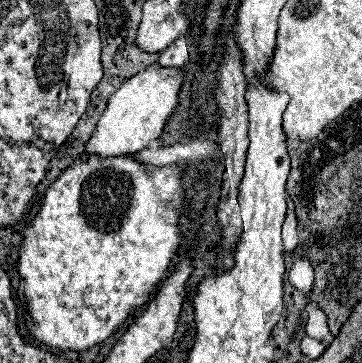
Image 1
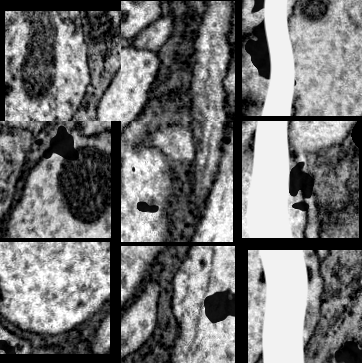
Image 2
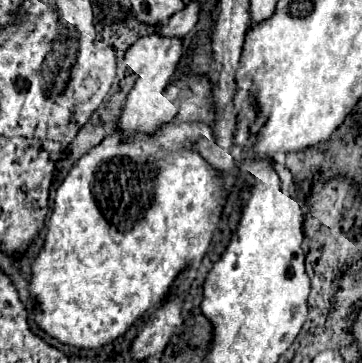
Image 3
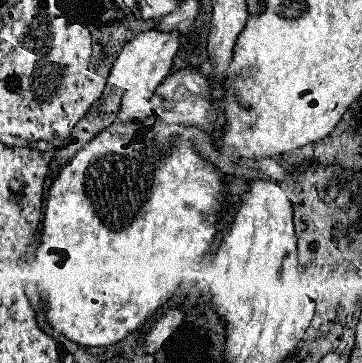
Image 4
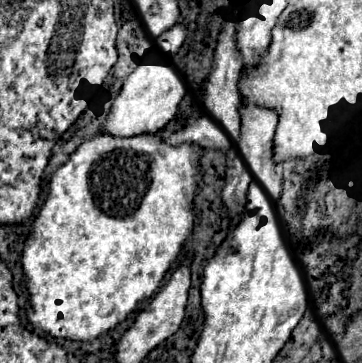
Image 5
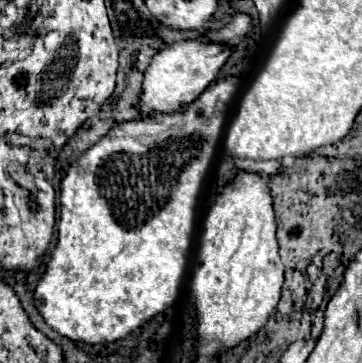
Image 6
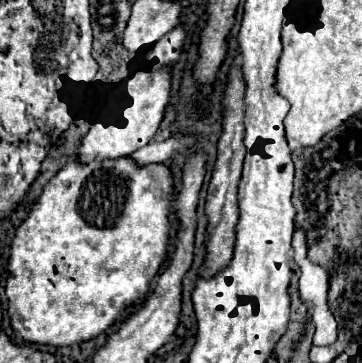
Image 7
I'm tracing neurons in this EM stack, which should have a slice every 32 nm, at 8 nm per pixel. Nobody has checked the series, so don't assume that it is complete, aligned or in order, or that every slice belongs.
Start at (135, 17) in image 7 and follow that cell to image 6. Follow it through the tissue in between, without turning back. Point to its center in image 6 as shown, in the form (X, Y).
(182, 6)

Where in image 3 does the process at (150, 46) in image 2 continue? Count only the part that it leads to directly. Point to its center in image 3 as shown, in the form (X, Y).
(177, 27)

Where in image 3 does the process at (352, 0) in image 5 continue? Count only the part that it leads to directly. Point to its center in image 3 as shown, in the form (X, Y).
(327, 46)

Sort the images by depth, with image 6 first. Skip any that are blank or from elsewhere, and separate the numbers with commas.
6, 4, 3, 2, 5, 1, 7

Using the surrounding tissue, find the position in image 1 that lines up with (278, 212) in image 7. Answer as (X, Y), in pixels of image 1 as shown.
(272, 206)

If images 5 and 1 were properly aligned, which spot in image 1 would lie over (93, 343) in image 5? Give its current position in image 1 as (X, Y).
(90, 353)

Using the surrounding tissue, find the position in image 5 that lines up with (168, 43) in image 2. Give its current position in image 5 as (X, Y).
(186, 48)

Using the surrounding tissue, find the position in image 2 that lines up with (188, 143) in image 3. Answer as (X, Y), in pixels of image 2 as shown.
(150, 136)

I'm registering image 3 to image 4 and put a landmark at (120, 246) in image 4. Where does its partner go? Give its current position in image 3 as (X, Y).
(129, 245)

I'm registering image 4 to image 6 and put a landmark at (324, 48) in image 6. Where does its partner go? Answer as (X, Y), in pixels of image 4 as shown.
(326, 50)

